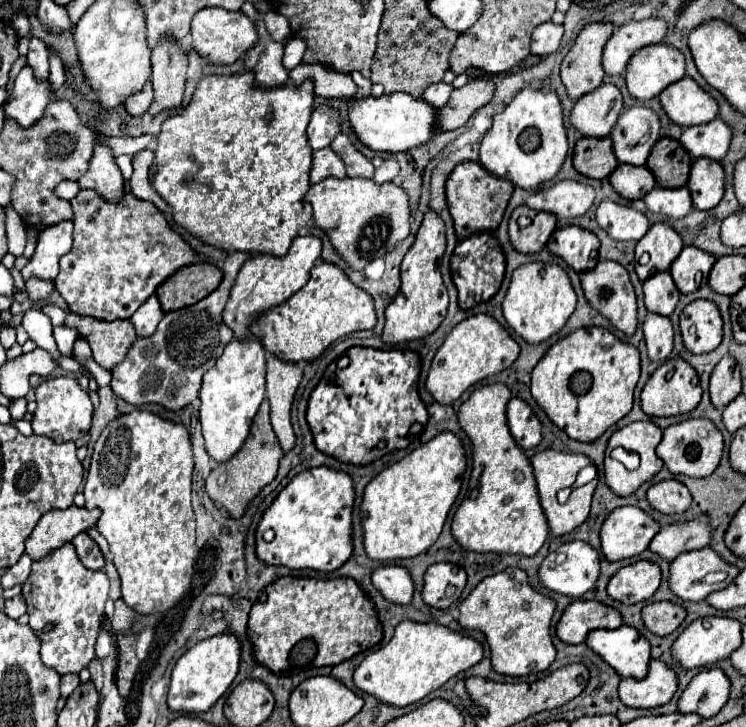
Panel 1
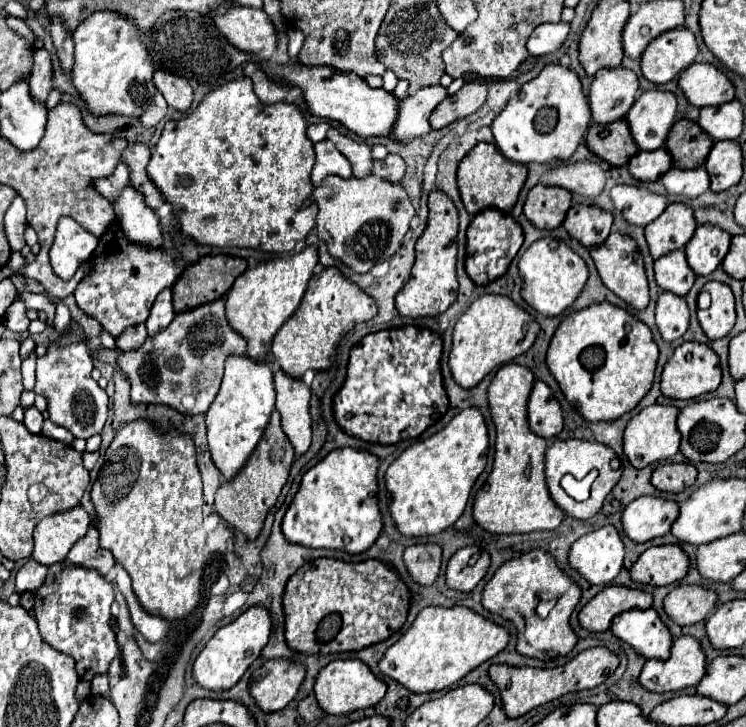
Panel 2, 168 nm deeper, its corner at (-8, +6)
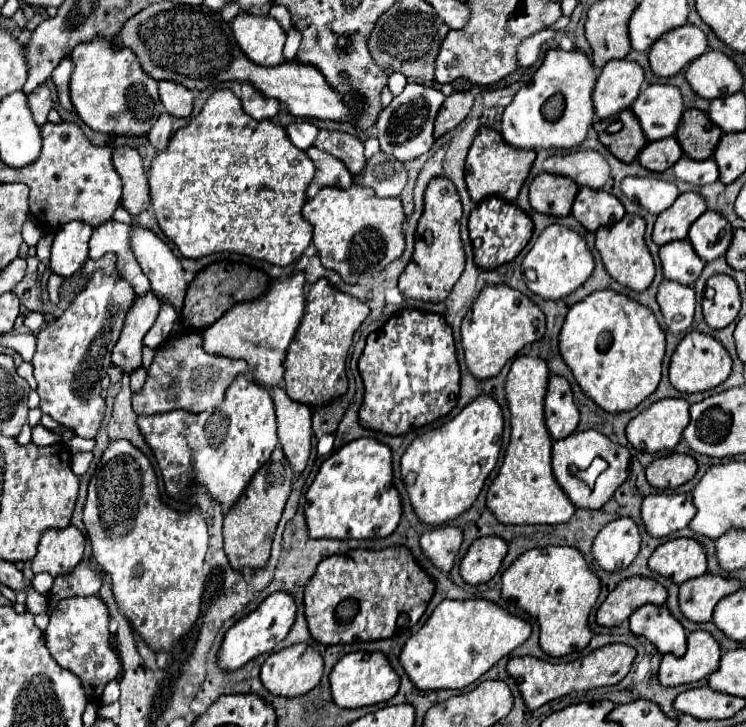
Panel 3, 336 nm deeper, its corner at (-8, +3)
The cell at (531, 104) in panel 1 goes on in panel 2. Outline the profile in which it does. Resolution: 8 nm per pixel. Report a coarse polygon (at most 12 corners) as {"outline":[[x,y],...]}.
{"outline":[[546,64],[494,118],[520,164],[568,160],[590,122],[572,68]]}

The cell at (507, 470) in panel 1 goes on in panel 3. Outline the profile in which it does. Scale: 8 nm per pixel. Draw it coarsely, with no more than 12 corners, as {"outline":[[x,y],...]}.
{"outline":[[548,365],[506,377],[510,443],[486,507],[504,525],[556,525],[574,505],[552,475]]}

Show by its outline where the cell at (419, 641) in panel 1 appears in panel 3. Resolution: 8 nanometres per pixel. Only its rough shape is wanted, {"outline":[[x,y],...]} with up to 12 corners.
{"outline":[[484,599],[442,601],[398,657],[422,691],[464,689],[530,637]]}

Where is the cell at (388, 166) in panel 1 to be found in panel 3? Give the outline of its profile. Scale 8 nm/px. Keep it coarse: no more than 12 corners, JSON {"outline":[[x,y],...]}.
{"outline":[[382,151],[366,163],[362,185],[398,197],[404,165]]}

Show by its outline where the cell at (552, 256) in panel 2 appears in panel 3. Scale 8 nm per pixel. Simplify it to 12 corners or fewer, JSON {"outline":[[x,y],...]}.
{"outline":[[550,225],[522,261],[544,301],[576,291],[592,273],[586,241]]}

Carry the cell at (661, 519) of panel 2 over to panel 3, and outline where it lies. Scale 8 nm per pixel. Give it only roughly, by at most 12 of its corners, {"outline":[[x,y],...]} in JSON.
{"outline":[[648,495],[646,533],[666,537],[694,517],[692,495]]}

